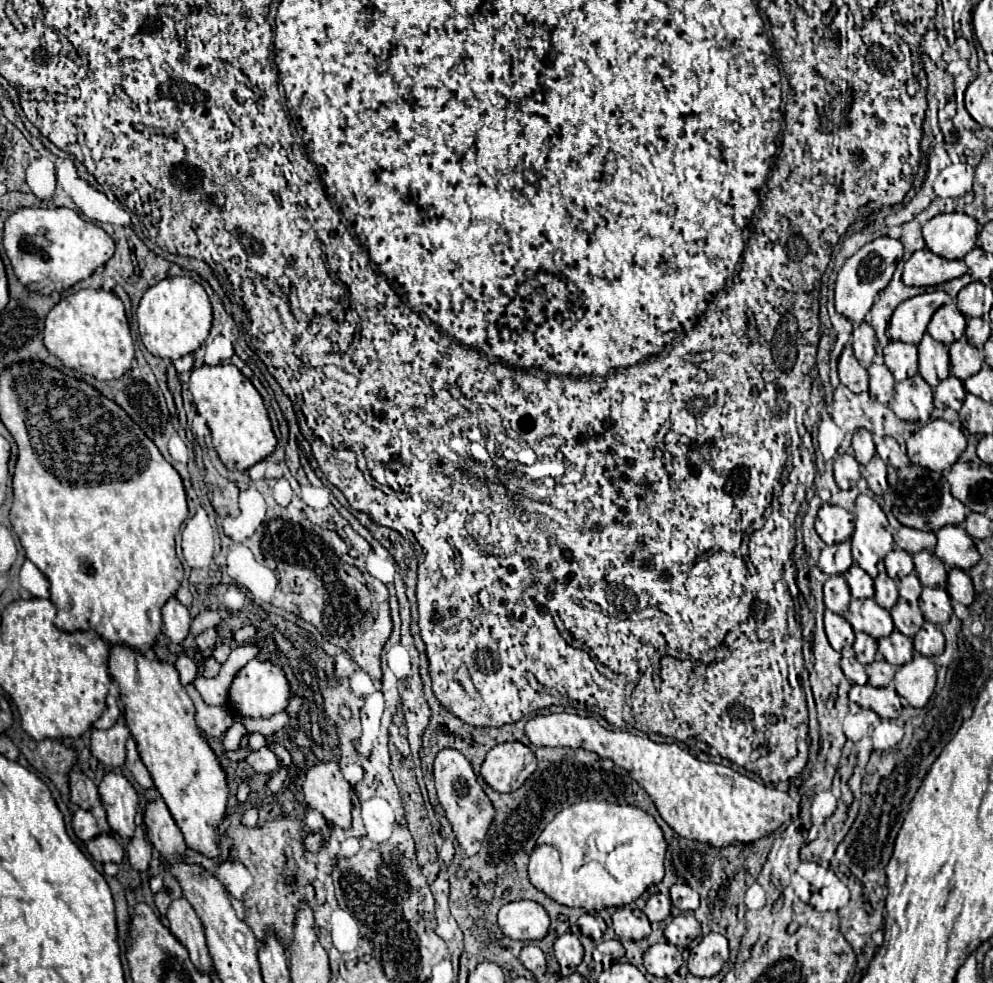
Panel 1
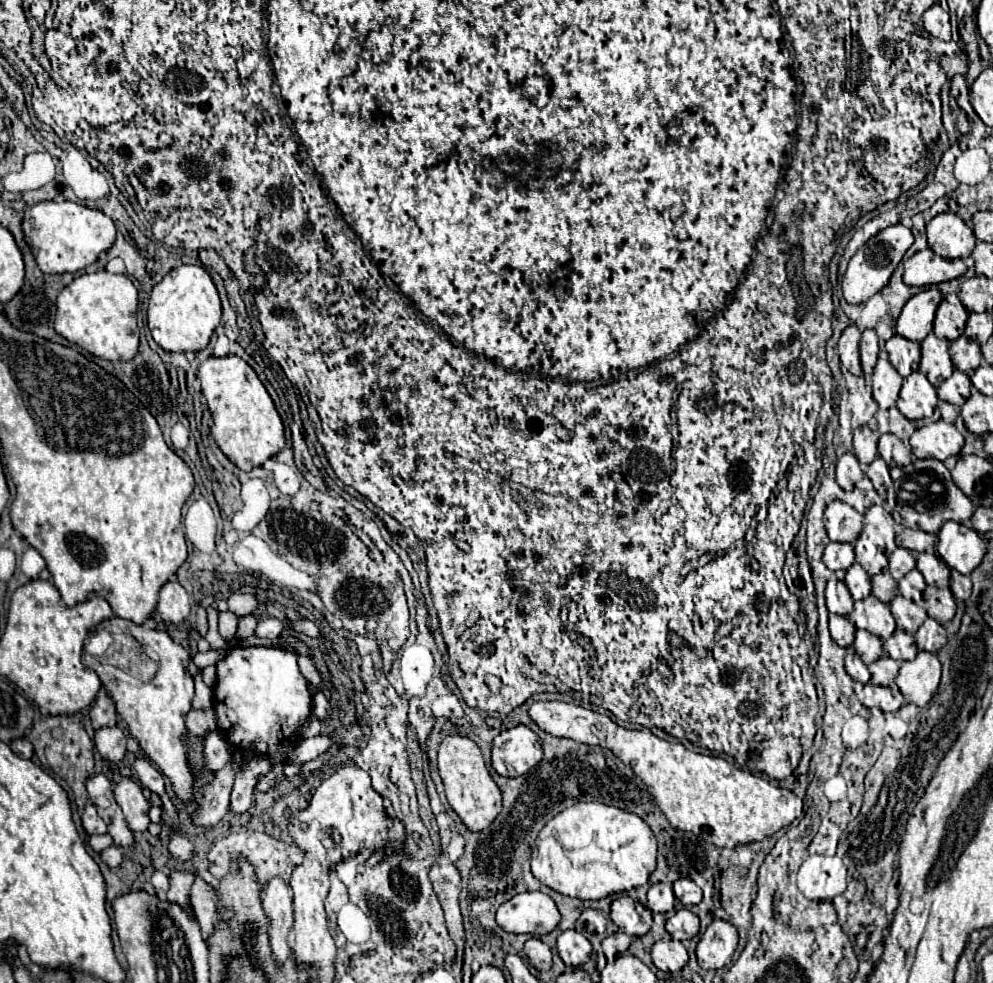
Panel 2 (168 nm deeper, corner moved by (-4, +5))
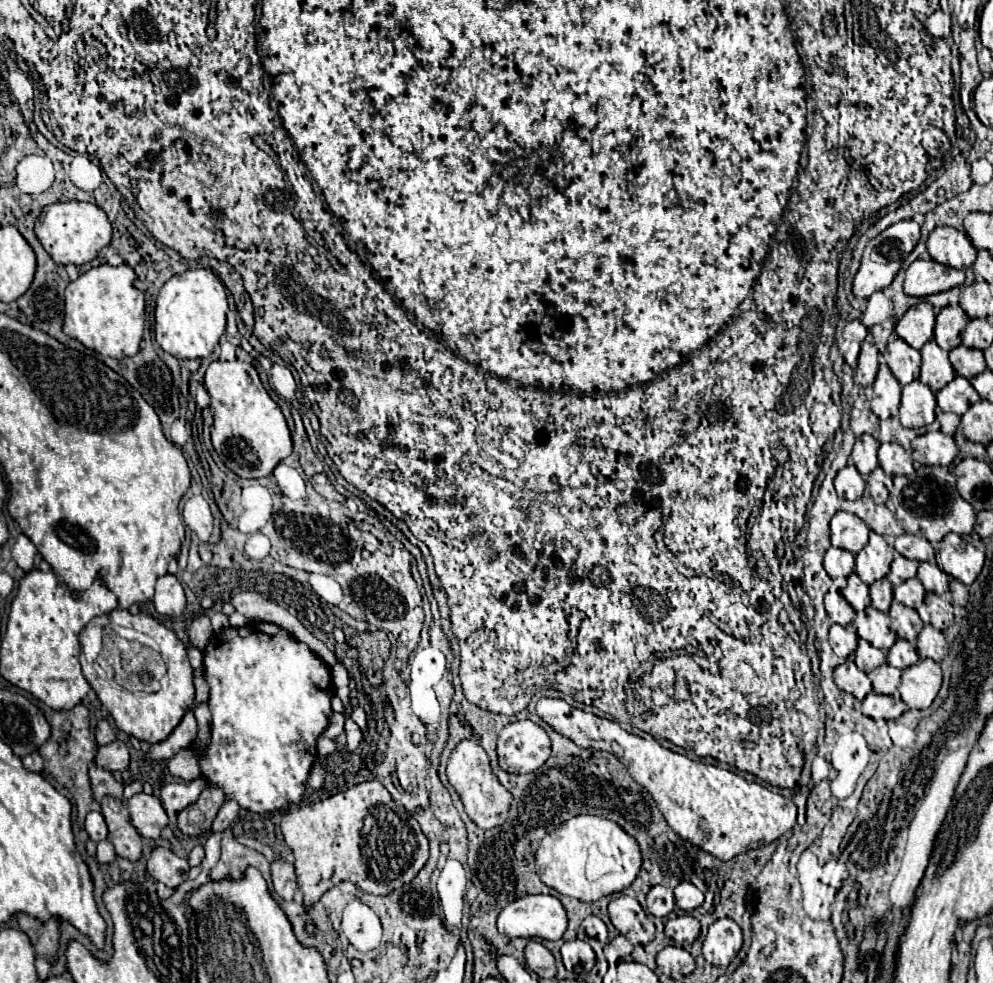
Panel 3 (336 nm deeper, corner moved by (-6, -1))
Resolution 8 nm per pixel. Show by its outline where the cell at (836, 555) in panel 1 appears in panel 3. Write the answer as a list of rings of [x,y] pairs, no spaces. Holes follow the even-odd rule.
[[[830,548],[824,556],[824,568],[832,578],[846,578],[854,572],[854,556],[842,548]]]

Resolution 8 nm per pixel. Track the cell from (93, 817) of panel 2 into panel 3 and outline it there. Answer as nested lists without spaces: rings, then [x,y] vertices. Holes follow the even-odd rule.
[[[90,812],[86,816],[86,822],[84,822],[84,828],[88,832],[88,836],[94,840],[94,842],[100,842],[108,836],[108,828],[106,828],[106,822],[104,822],[104,816],[100,812]]]

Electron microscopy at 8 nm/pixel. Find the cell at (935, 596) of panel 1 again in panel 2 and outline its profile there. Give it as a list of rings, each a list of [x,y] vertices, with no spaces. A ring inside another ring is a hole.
[[[926,586],[924,590],[924,606],[930,618],[938,620],[940,624],[948,622],[954,618],[956,614],[956,602],[954,596],[950,592],[950,588],[934,588],[934,586]]]

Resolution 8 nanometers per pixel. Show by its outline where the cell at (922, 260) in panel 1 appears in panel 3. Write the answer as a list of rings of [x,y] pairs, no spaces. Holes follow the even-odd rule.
[[[916,260],[906,270],[904,292],[908,296],[924,298],[964,284],[964,270],[956,270],[936,260]]]

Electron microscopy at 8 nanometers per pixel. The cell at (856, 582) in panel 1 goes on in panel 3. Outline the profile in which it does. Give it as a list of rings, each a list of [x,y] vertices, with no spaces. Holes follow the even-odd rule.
[[[850,574],[848,576],[848,586],[842,590],[844,598],[848,600],[848,604],[860,612],[862,608],[866,608],[870,604],[870,594],[868,594],[868,586],[856,576],[856,574]]]

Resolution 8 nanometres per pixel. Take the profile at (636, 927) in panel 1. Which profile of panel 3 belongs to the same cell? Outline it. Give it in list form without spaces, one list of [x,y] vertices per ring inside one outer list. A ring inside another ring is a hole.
[[[612,898],[612,902],[608,904],[608,916],[614,928],[634,946],[646,945],[655,938],[656,928],[636,898]]]

